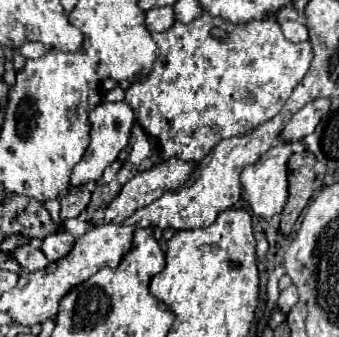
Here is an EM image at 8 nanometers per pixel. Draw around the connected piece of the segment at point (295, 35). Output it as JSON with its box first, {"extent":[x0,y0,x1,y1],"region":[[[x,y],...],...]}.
{"extent":[282,22,308,42],"region":[[[282,22],[282,32],[290,42],[302,42],[308,40],[308,28],[300,22]]]}

